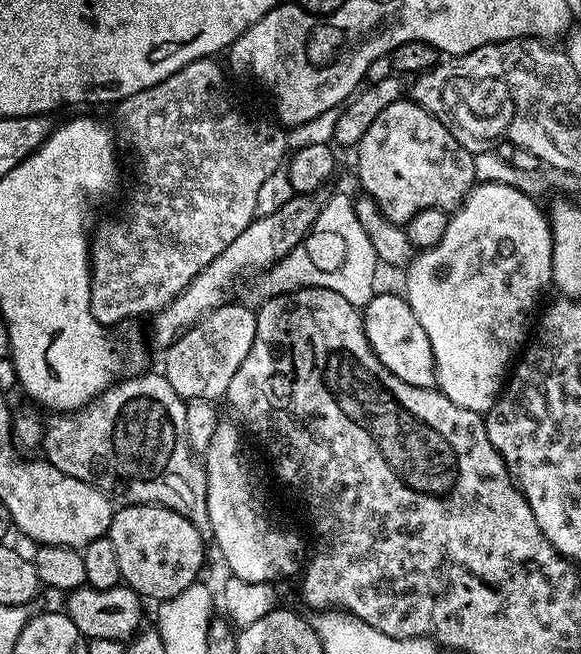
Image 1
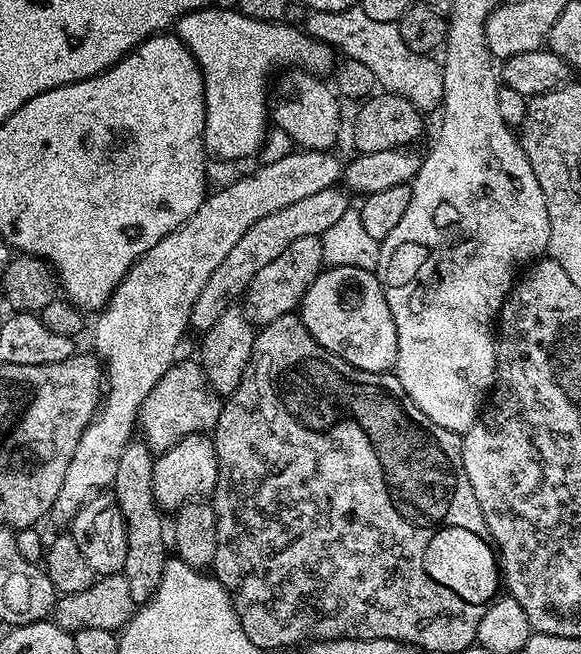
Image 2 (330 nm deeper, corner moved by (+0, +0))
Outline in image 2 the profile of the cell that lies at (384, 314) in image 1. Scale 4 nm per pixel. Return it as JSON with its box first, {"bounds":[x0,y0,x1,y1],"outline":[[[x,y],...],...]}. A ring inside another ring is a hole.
{"bounds":[298,266,398,372],"outline":[[[328,266],[316,275],[314,282],[306,290],[300,302],[298,315],[303,320],[308,333],[330,354],[338,354],[350,366],[358,370],[371,372],[387,372],[395,369],[396,355],[398,354],[398,334],[394,326],[394,318],[390,314],[390,306],[386,306],[386,294],[380,284],[380,277],[375,271],[354,266]]]}

